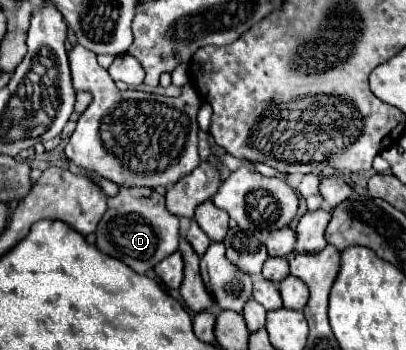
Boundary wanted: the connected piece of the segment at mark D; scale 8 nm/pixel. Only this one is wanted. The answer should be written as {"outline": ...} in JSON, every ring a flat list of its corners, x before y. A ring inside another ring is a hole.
{"outline":[[131,187,121,189,117,197,109,197,109,209,97,227,97,247,121,259,135,273,147,273,161,259,169,257,179,247,179,217,171,215,165,207,165,199,155,189]]}

